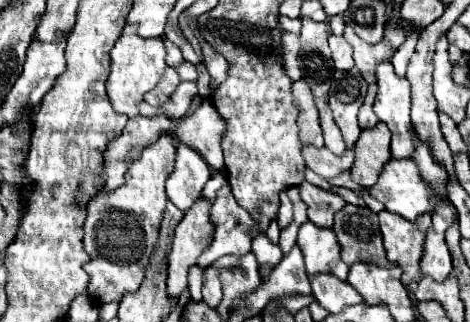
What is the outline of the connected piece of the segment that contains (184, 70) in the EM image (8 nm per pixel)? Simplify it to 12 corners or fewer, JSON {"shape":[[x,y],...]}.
{"shape":[[188,61],[176,67],[180,81],[196,81],[194,65]]}

